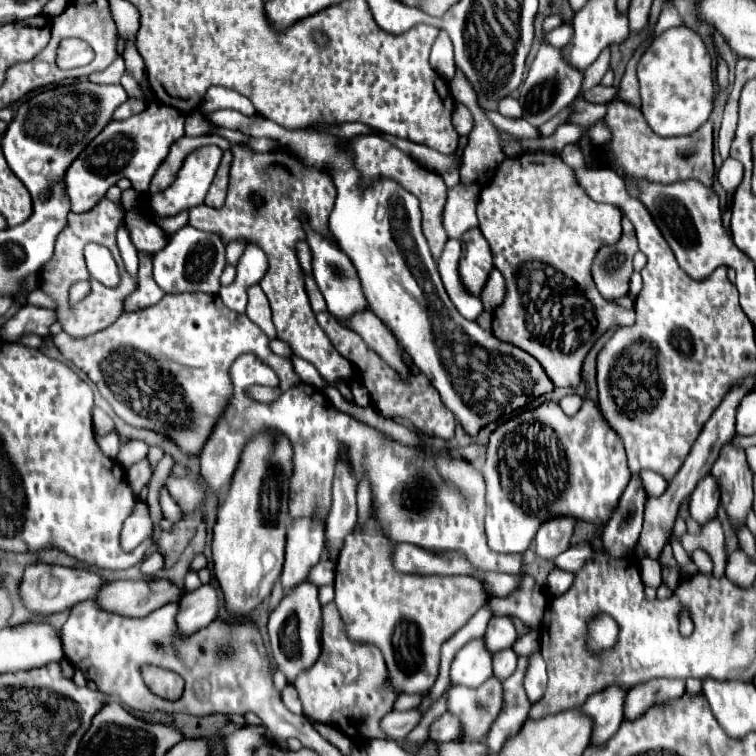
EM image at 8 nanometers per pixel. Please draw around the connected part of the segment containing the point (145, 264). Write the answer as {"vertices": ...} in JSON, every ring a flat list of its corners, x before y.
{"vertices":[[139,254,139,276,137,290,125,300,125,310,139,310,157,304,163,298,163,290,155,284,151,276,151,256]]}

